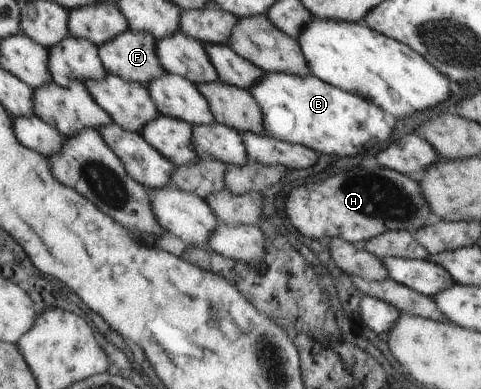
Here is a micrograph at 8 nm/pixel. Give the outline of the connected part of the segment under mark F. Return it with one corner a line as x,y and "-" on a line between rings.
131,29
99,49
107,71
126,78
126,81
149,85
168,73
158,55
158,41
152,33
136,33

